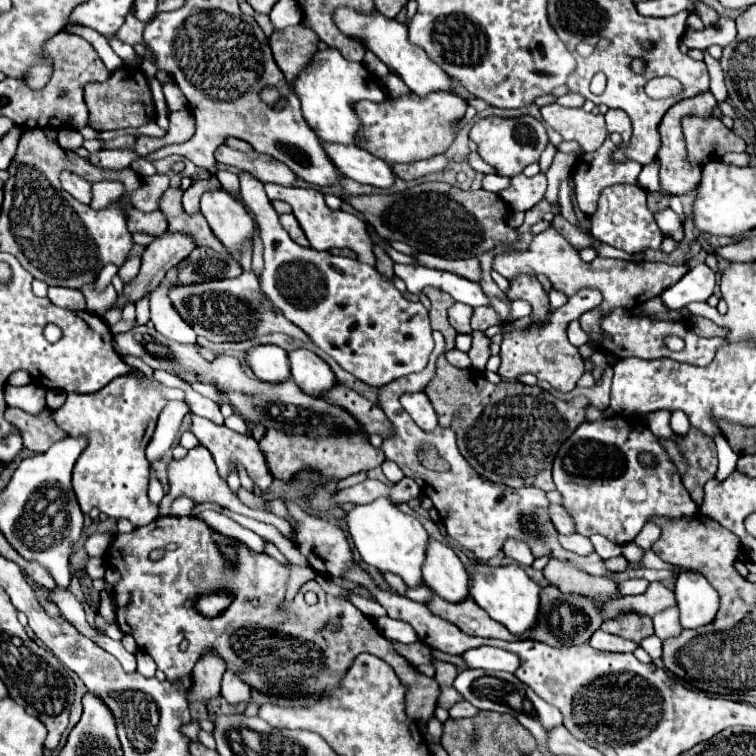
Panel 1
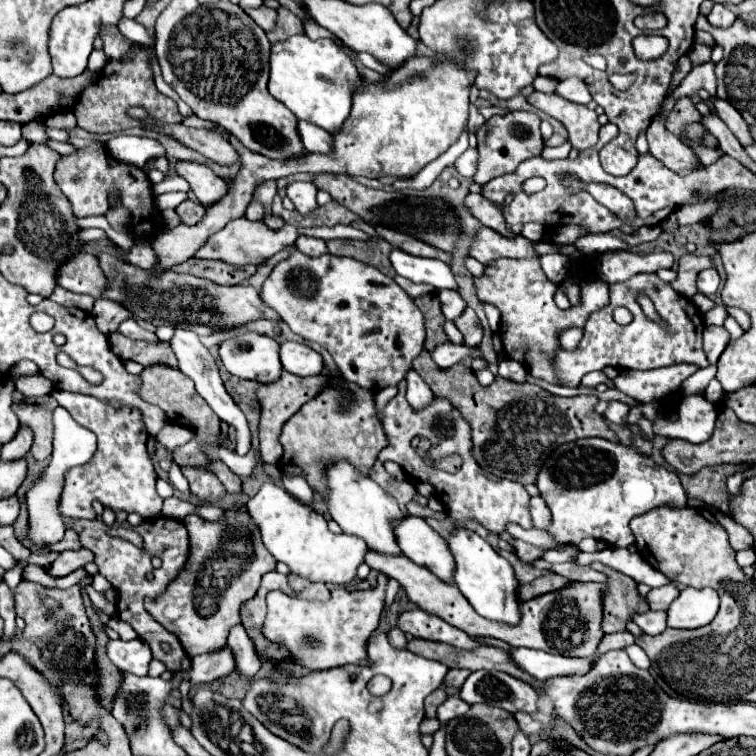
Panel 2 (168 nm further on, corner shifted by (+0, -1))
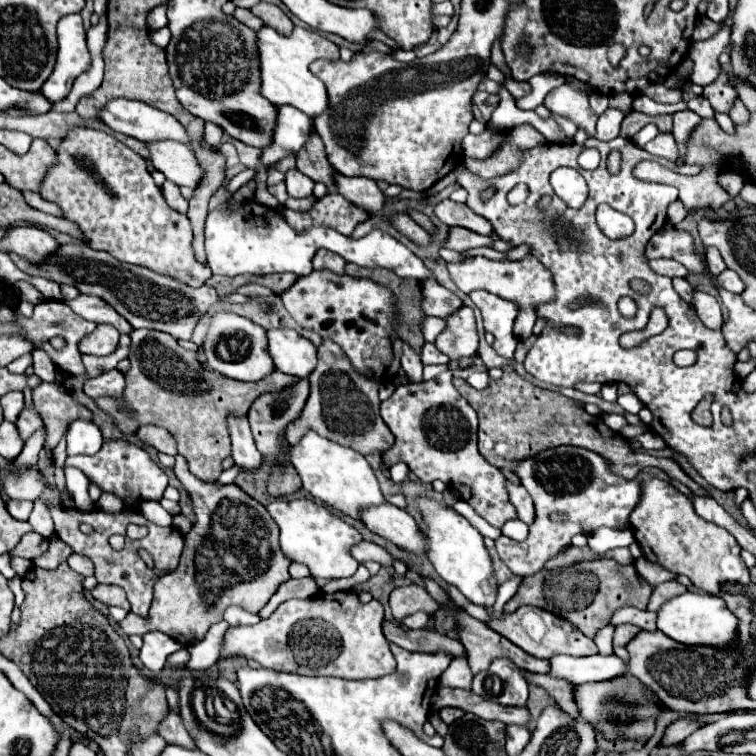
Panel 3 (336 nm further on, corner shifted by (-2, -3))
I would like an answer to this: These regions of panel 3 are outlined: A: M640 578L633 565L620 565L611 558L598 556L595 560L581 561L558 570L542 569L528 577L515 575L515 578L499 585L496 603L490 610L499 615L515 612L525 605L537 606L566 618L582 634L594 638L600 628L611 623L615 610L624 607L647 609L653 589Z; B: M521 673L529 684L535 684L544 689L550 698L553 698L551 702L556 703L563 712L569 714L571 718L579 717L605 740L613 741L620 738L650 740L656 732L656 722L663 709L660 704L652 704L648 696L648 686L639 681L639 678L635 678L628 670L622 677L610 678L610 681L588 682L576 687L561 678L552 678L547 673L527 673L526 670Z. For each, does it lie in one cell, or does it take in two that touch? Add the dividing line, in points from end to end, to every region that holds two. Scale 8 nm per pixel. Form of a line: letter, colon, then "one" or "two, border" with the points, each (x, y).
A: two, border (523, 577), (519, 581), (515, 592), (502, 607), (503, 612)
B: two, border (573, 687), (573, 702), (577, 707), (578, 716)

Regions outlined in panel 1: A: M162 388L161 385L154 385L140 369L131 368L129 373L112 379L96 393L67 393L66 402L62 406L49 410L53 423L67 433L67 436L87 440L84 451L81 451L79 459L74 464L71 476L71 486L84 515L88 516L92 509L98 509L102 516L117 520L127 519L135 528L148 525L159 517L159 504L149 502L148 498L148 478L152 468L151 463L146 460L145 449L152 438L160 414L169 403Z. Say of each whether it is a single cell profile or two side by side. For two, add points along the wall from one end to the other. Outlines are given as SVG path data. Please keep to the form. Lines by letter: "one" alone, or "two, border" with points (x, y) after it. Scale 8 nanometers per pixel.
A: one

